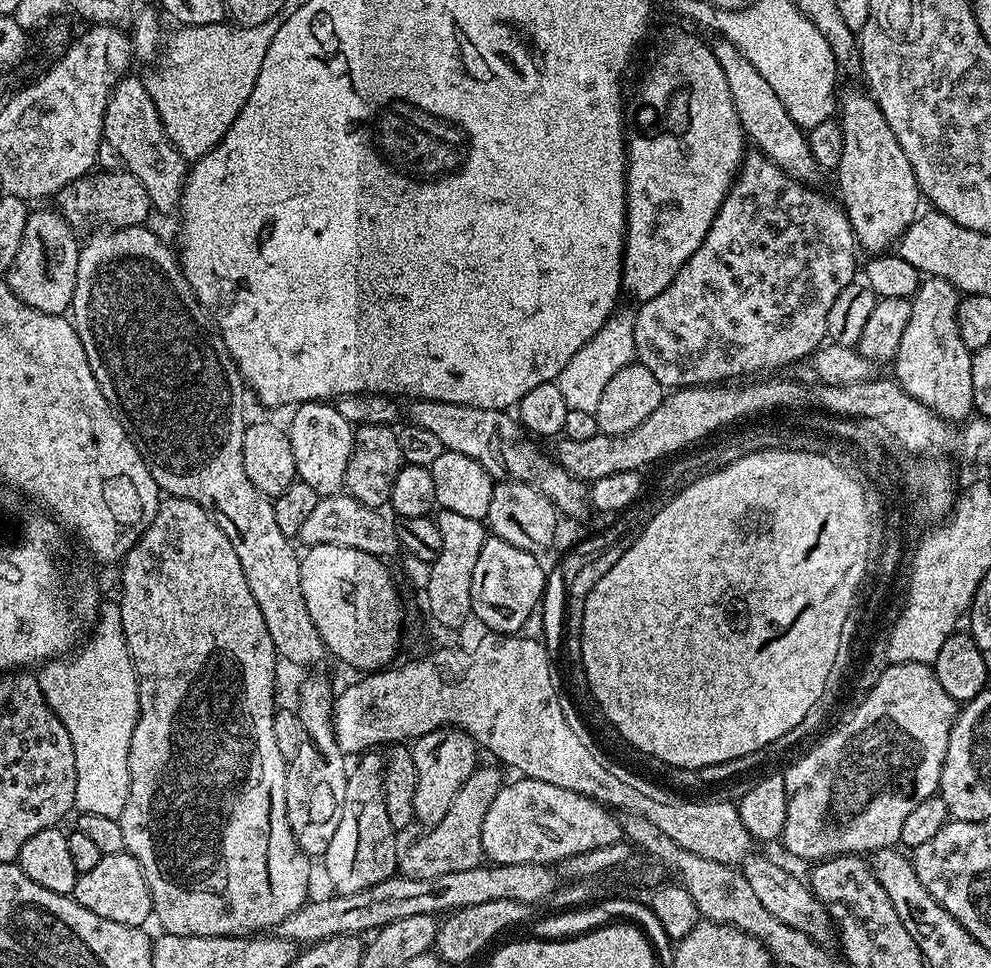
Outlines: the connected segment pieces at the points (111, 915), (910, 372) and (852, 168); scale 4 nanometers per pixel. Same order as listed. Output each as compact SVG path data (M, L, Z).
M128 852L106 854L100 857L98 866L79 873L71 895L86 910L98 914L98 918L106 918L110 922L122 922L122 926L139 928L153 919L152 895L146 882L144 867Z
M930 276L921 279L920 288L916 291L915 297L912 300L912 310L910 312L910 322L906 322L906 334L902 334L902 342L898 345L896 351L896 359L894 361L894 367L896 367L896 373L894 373L894 379L897 384L900 385L902 390L910 397L917 399L930 410L934 410L939 416L947 418L952 422L963 422L973 415L974 412L974 378L972 377L972 357L973 353L966 346L966 342L962 342L962 334L960 333L960 327L958 326L958 314L956 313L960 309L960 301L962 299L961 293L957 291L950 282L942 279L942 277Z
M867 91L843 93L838 104L842 138L840 196L856 243L868 254L884 254L899 245L904 231L916 221L922 197L914 170L890 130L890 122Z

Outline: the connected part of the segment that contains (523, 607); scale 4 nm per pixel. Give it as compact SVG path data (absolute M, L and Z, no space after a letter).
M485 539L470 586L472 616L488 627L485 629L496 634L519 633L530 614L541 607L546 568L536 560L539 559L535 552L518 550L518 546L510 546L505 540Z

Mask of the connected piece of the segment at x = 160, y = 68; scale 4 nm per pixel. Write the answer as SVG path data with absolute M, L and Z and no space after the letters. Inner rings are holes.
M270 19L253 28L243 26L227 28L226 25L227 23L221 22L177 27L175 29L177 32L169 40L167 37L159 53L160 61L158 56L151 65L153 68L142 76L146 90L158 110L158 118L162 118L162 126L170 142L174 142L176 149L188 162L202 159L211 148L218 146L220 140L230 130L234 118L238 118L242 106L246 106L246 98L250 98L250 90L254 90L258 82L258 74L262 70L262 58L266 58L266 50L270 50L277 21Z

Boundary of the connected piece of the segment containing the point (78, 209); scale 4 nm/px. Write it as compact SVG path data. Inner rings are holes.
M127 170L123 172L93 171L79 180L70 182L57 192L54 197L55 207L69 224L77 229L87 224L109 224L109 229L135 228L143 225L148 215L153 215L154 209L146 194L146 186L134 178ZM80 227L80 228L79 228Z

